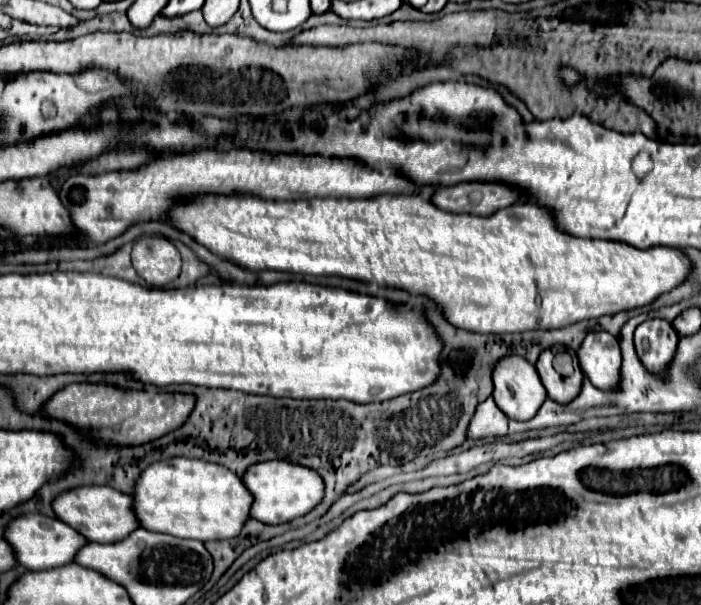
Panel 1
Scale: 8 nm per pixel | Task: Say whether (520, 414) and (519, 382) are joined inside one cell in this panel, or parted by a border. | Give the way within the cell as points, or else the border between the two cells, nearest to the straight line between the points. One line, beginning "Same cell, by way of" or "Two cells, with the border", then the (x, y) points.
Same cell, by way of (522, 412)

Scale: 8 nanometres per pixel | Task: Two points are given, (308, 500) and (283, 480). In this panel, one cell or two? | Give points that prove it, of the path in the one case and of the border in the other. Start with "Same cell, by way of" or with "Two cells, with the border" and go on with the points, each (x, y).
Same cell, by way of (302, 495)

